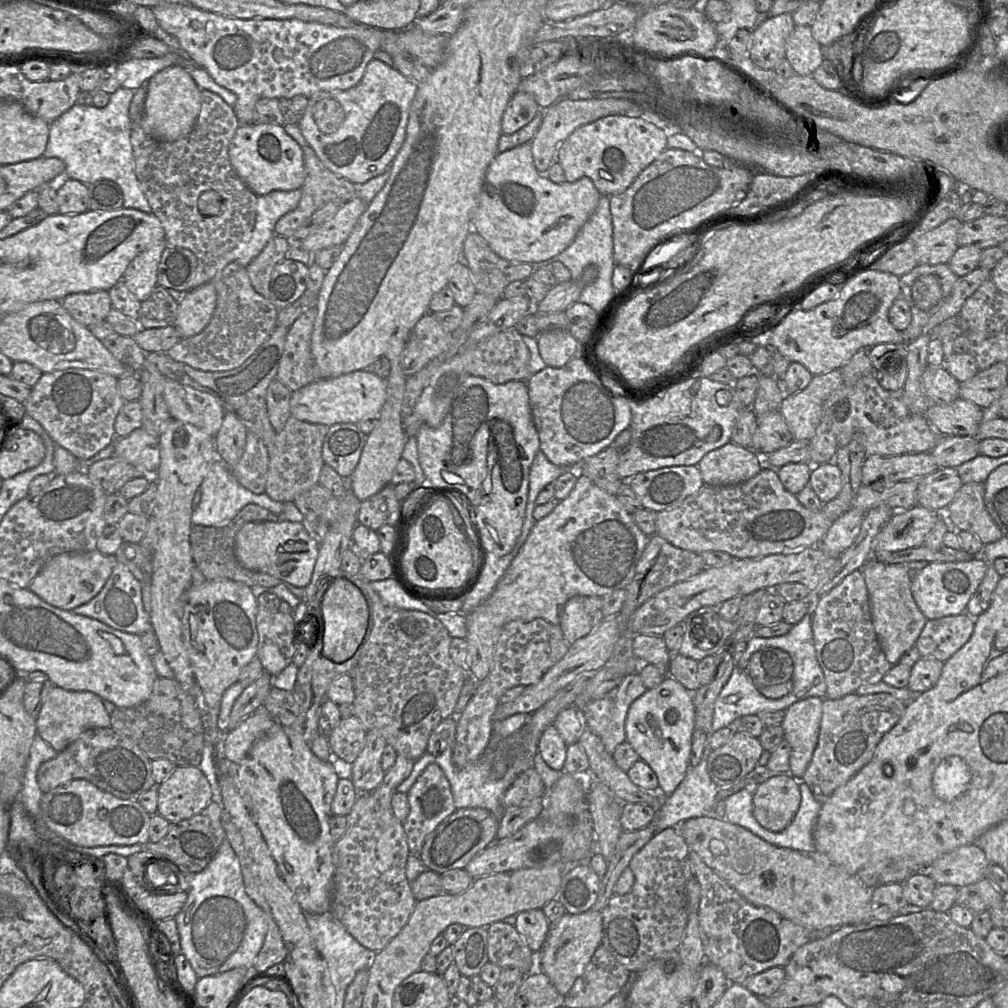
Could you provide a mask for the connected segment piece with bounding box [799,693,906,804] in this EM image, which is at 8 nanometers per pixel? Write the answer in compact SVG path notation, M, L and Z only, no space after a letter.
M887 693L849 694L842 698L823 698L822 717L817 746L799 781L804 781L813 797L825 803L836 789L846 784L873 758L883 736L901 719L906 706Z

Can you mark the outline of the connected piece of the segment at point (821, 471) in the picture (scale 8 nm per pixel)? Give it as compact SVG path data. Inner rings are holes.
M834 461L813 465L809 484L821 503L827 503L836 498L841 491L841 471Z

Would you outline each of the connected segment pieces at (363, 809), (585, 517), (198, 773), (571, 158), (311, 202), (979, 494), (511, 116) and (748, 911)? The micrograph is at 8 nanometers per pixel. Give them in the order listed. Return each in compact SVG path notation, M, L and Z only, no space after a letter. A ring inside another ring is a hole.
M398 755L377 788L359 793L346 816L346 832L335 842L330 914L362 946L374 952L382 950L400 932L417 902L406 876L410 854L407 837L391 806L397 787L411 774L414 764L414 760Z
M579 475L577 482L568 497L560 501L557 507L549 515L535 522L526 541L517 551L505 574L500 579L488 599L466 616L467 636L465 639L467 641L467 663L470 668L469 676L478 681L482 681L487 677L491 669L495 645L499 638L501 629L505 624L515 620L531 621L533 619L541 618L553 625L560 626L560 610L570 598L574 596L603 597L615 590L626 589L635 576L637 563L650 537L651 536L645 535L637 527L632 514L628 513L621 506L615 495L611 495L600 489L588 477Z
M177 766L156 789L157 813L170 823L193 817L213 800L211 784L198 766Z
M613 115L601 118L575 130L557 148L558 163L564 170L566 181L573 183L583 177L589 178L602 196L625 192L658 156L667 149L666 132L655 124L641 118Z
M310 146L301 147L304 156L305 180L301 189L301 199L297 207L282 216L275 225L275 234L287 239L318 209L329 202L348 202L357 197L357 186L342 176L330 171L318 158Z
M970 482L963 484L946 508L946 517L952 529L970 532L983 545L1003 537L992 520L984 503L985 485Z
M516 92L508 102L503 113L502 134L511 135L522 129L533 120L540 109L532 95Z
M690 851L689 859L701 888L698 917L705 959L720 968L730 983L743 984L747 978L769 968L784 967L798 948L826 938L834 930L809 930L770 908L755 906L720 878L695 851Z

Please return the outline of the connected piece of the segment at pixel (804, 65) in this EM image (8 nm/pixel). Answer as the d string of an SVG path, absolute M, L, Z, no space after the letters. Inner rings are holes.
M795 25L786 42L786 59L799 75L811 76L824 61L824 47L813 37L811 26Z

